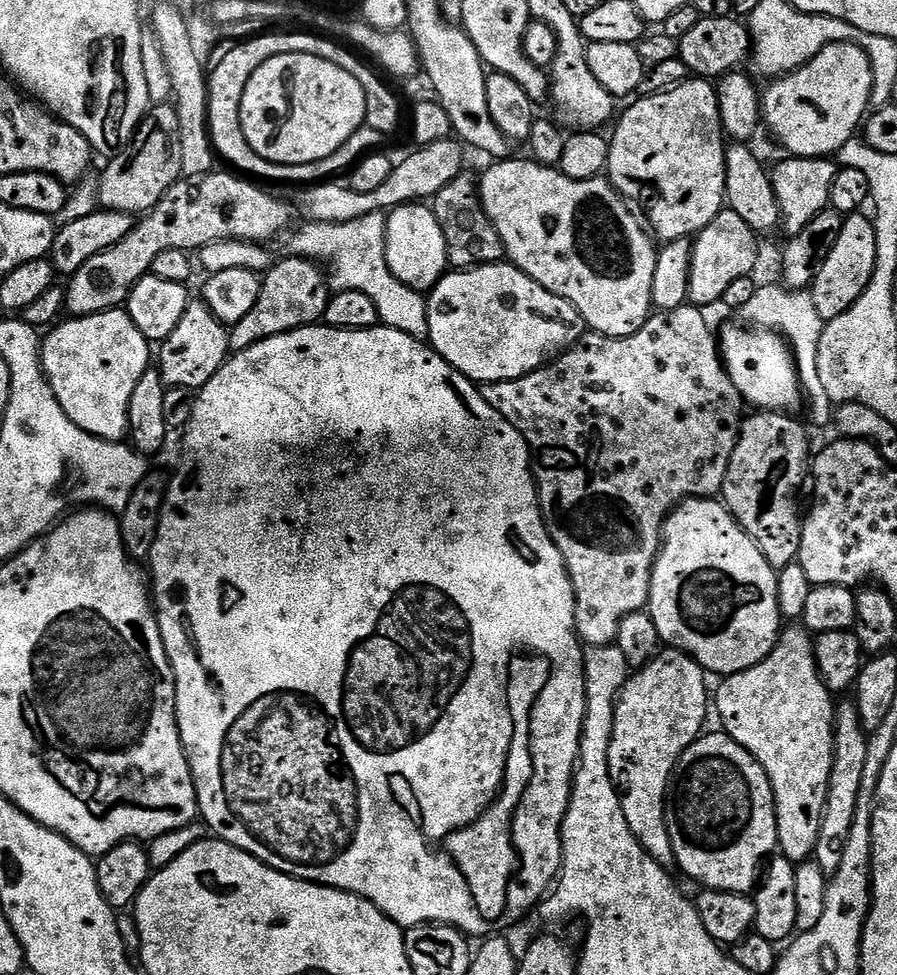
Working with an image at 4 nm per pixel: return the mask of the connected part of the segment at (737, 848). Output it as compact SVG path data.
M723 731L710 732L701 735L680 755L680 761L672 773L667 802L668 833L674 846L676 868L684 871L690 879L704 884L700 886L705 889L748 894L757 887L762 865L778 848L776 803L768 776L760 763L737 740Z

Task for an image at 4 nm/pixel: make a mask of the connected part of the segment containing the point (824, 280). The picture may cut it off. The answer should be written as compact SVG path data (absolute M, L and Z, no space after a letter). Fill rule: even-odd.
M864 214L849 216L842 226L842 234L838 234L838 242L834 242L834 250L826 254L826 262L818 270L810 285L810 293L815 309L826 322L838 318L838 314L846 314L858 298L862 298L862 290L870 286L870 278L874 278L874 262L878 258L878 242L874 234L871 219Z

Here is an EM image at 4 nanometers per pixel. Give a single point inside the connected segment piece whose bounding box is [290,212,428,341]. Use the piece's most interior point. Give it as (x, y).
(355, 252)

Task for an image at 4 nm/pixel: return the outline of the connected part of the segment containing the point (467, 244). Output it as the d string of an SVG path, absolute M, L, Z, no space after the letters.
M468 170L461 172L458 178L454 178L454 182L442 186L442 190L438 190L438 194L433 196L430 201L432 213L438 218L438 226L442 226L442 234L446 234L448 263L456 270L475 268L481 264L499 264L506 256L504 243L498 234L498 230L494 226L494 222L490 222L486 210L480 207L478 199L478 180L475 175L472 177L470 172L471 171Z

